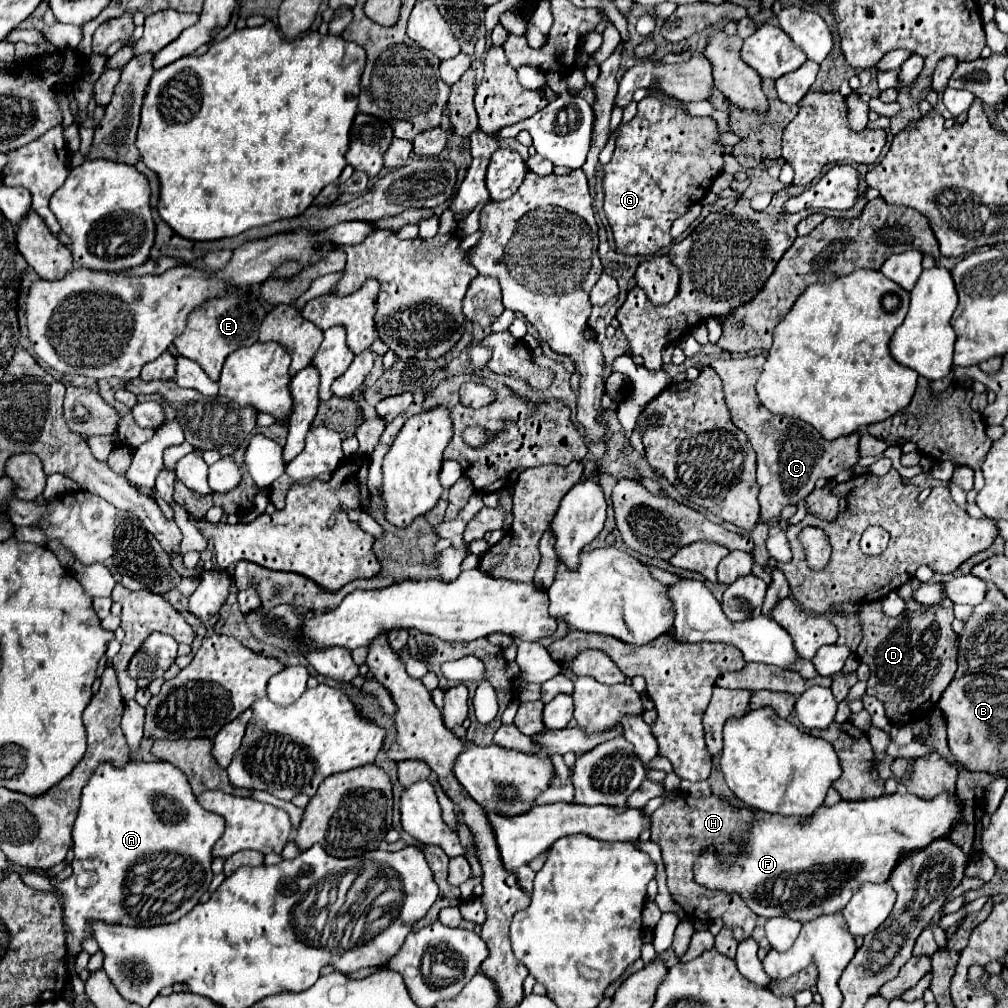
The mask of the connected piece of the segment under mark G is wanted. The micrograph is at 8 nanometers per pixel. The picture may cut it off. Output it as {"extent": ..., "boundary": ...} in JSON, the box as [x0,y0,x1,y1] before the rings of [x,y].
{"extent":[603,88,723,256],"boundary":[[[651,88],[651,96],[639,102],[635,118],[619,126],[615,152],[607,166],[603,166],[603,210],[613,230],[617,252],[625,256],[651,256],[671,244],[669,228],[683,216],[689,206],[699,202],[711,188],[713,180],[723,172],[723,146],[717,144],[715,122],[705,118],[695,118],[685,114],[677,104],[667,104],[665,94]]]}

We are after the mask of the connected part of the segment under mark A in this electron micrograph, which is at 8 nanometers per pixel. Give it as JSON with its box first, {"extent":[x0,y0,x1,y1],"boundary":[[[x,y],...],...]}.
{"extent":[57,760,225,956],"boundary":[[[129,760],[123,768],[113,766],[111,762],[103,762],[99,764],[99,768],[93,772],[91,780],[85,784],[83,788],[83,796],[81,796],[81,810],[77,816],[77,822],[73,826],[73,852],[75,852],[75,860],[71,862],[73,868],[73,876],[67,878],[65,882],[59,882],[57,888],[63,892],[63,924],[67,928],[67,950],[77,956],[83,948],[83,940],[91,938],[91,922],[95,920],[103,920],[107,924],[125,924],[125,926],[159,926],[159,924],[169,924],[169,922],[177,922],[183,914],[187,914],[201,898],[203,892],[207,892],[213,872],[211,872],[211,848],[215,846],[215,842],[219,840],[219,836],[223,836],[223,826],[225,820],[213,812],[203,810],[197,804],[195,794],[191,792],[191,786],[187,782],[187,776],[175,768],[169,762],[161,762],[161,760],[153,760],[153,762],[135,762]]]}

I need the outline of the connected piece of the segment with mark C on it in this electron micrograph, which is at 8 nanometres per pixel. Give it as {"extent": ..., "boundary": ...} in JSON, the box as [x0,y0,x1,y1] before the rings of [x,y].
{"extent":[709,356,859,522],"boundary":[[[747,356],[739,360],[719,358],[719,360],[713,360],[709,366],[723,380],[733,424],[747,434],[757,454],[757,482],[761,486],[761,492],[759,492],[761,520],[759,522],[769,522],[777,518],[785,506],[789,504],[797,506],[797,502],[805,500],[813,492],[815,482],[819,478],[829,480],[843,468],[855,466],[859,460],[859,452],[857,452],[859,432],[827,442],[809,424],[803,424],[801,420],[795,420],[795,418],[775,416],[767,412],[767,408],[759,404],[759,398],[755,392],[755,382],[761,374],[763,364],[765,364],[765,356],[753,356],[753,358]]]}

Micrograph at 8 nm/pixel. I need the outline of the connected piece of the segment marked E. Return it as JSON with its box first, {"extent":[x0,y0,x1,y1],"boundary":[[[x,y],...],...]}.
{"extent":[173,292,267,382],"boundary":[[[251,292],[223,294],[219,298],[207,300],[187,316],[187,326],[183,334],[175,338],[173,346],[181,356],[195,360],[207,372],[207,376],[217,382],[225,358],[237,348],[245,348],[257,342],[259,326],[265,316],[267,316],[267,310]]]}

